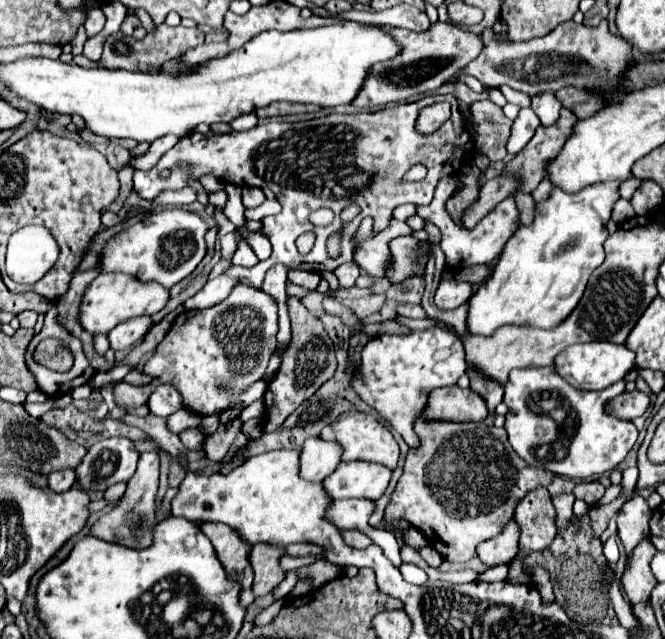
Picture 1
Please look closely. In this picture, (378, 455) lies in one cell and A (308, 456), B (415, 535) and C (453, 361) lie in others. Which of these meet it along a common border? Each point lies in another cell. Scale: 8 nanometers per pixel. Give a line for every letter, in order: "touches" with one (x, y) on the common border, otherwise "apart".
A: touches (336, 441)
B: apart
C: touches (380, 418)

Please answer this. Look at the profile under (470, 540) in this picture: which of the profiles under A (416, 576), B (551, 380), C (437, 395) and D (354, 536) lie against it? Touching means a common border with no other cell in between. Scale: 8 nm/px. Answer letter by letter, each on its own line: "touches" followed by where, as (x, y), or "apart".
A: apart
B: touches (522, 457)
C: touches (452, 420)
D: apart

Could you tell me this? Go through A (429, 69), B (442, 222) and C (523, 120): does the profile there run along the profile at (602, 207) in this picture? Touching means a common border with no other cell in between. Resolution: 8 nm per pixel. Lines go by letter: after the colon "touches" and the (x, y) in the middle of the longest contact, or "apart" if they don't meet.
A: apart
B: touches (506, 242)
C: apart

